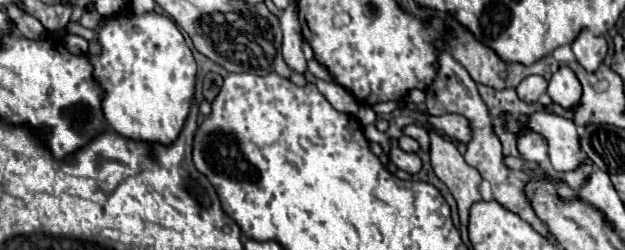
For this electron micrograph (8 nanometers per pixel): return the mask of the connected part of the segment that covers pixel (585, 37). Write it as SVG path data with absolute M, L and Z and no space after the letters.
M582 29L580 35L572 43L572 51L574 51L578 63L588 73L594 73L600 67L600 63L604 61L606 51L608 51L608 45L606 45L606 39L604 37L598 37L592 31Z

